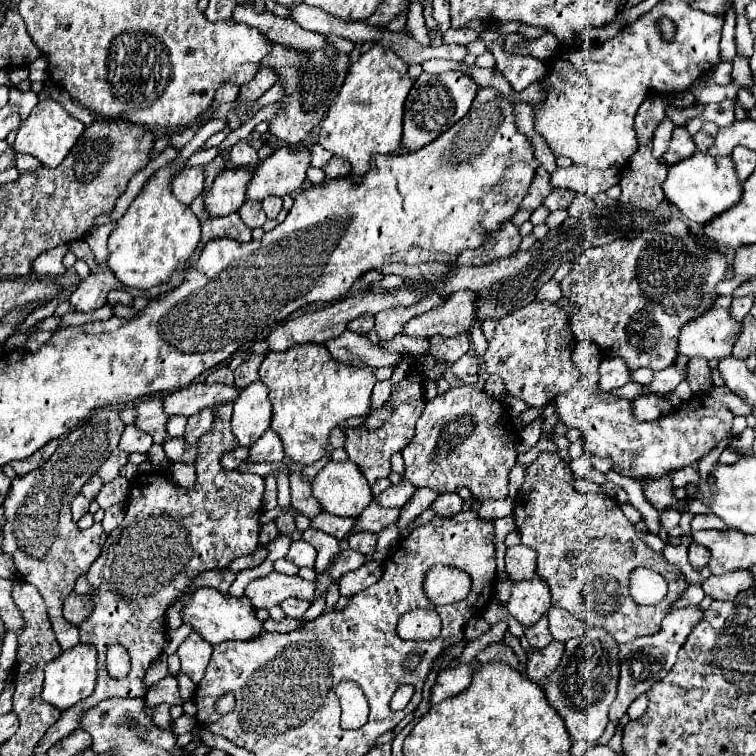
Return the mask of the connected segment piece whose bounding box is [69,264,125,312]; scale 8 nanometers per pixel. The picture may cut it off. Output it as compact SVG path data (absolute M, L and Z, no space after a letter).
M99 264L91 274L79 284L79 288L71 294L71 304L77 312L93 312L99 306L105 306L105 296L113 288L125 288L107 264Z

